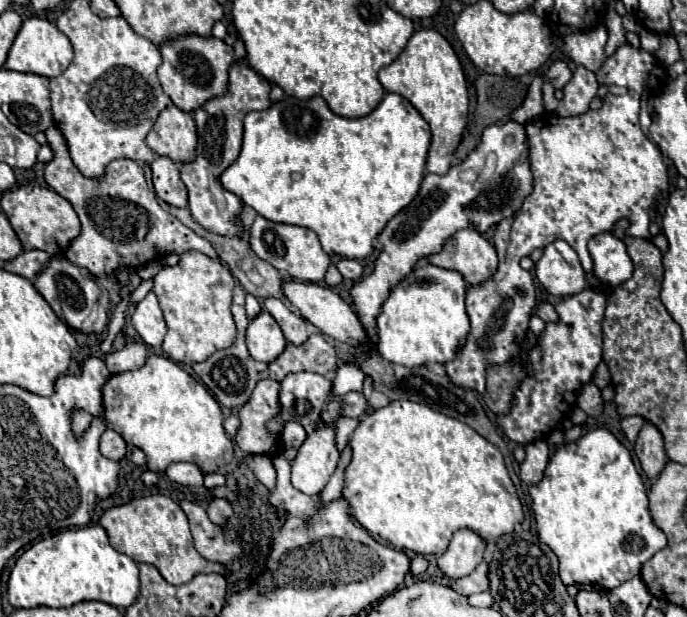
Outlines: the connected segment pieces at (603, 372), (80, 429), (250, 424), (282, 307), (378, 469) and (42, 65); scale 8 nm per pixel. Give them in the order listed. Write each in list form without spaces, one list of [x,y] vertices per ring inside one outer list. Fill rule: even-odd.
[[[602,361],[595,372],[593,383],[599,388],[603,389],[605,386],[608,386],[611,382],[611,377],[609,370],[606,366],[606,364]]]
[[[83,410],[73,412],[73,430],[77,434],[83,434],[89,428],[89,422],[91,422],[91,416],[87,412],[83,412]]]
[[[257,382],[249,402],[239,408],[241,430],[235,436],[237,446],[245,454],[277,454],[281,450],[279,436],[267,430],[267,422],[279,416],[279,382]]]
[[[267,298],[263,302],[263,308],[267,312],[271,312],[271,316],[277,320],[277,324],[281,326],[287,342],[297,344],[297,346],[303,344],[303,342],[307,342],[307,338],[309,338],[309,326],[307,326],[307,322],[297,312],[293,312],[283,300]]]
[[[397,400],[375,410],[371,416],[361,418],[351,436],[351,448],[353,460],[345,472],[343,496],[349,500],[359,524],[373,536],[393,544],[397,550],[409,550],[421,556],[441,556],[453,532],[461,528],[473,530],[485,544],[495,544],[499,536],[511,534],[515,524],[525,520],[503,454],[467,424],[439,414],[429,406]]]
[[[33,16],[23,22],[23,26],[9,50],[9,56],[5,60],[5,68],[15,70],[15,72],[39,74],[45,78],[55,78],[71,64],[71,58],[73,58],[73,48],[71,48],[69,38],[63,32],[59,32],[59,28],[53,22]]]

